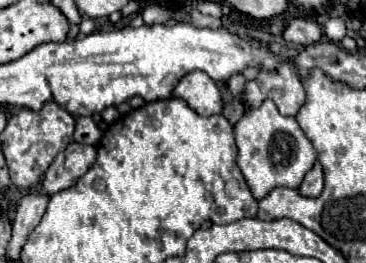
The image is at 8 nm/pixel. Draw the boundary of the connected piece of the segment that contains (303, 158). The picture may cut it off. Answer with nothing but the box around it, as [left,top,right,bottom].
[235,100,317,200]

